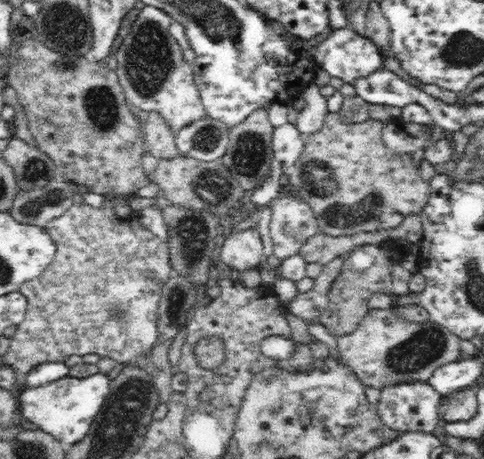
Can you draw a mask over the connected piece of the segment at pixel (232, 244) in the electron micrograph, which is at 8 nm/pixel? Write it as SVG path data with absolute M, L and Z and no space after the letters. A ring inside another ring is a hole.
M256 225L237 234L232 233L220 247L221 260L239 271L258 267L264 254L263 242Z

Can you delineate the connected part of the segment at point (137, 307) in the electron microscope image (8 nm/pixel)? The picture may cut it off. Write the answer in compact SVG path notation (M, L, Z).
M110 191L102 194L102 204L100 206L92 206L92 204L78 202L72 203L68 210L64 211L63 215L58 218L49 220L46 224L46 228L49 230L52 239L55 240L57 247L59 248L56 253L54 262L48 266L44 276L38 279L32 280L32 282L26 282L26 284L20 286L20 291L24 295L28 295L28 310L26 311L24 322L17 326L15 335L10 339L10 348L8 354L4 356L5 363L14 375L13 390L16 392L19 399L20 394L24 390L28 390L27 377L30 374L30 370L35 366L42 364L43 362L63 362L68 360L70 356L88 356L88 354L98 354L101 357L112 358L118 363L130 363L135 360L140 354L146 354L149 348L154 344L157 335L157 308L161 299L161 292L164 283L174 273L174 265L172 265L171 248L168 242L160 240L156 234L153 234L152 230L146 228L142 224L142 216L138 210L132 208L133 195L118 193L118 191Z

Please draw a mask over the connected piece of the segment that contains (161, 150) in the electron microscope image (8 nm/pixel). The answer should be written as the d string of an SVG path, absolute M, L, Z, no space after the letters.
M158 110L148 112L143 129L145 150L148 154L158 158L178 155L176 136L176 131L162 112Z

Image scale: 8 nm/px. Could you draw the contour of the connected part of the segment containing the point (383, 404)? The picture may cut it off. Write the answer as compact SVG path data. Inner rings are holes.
M428 381L398 382L386 384L380 389L380 399L375 408L381 421L395 432L433 431L440 422L440 405L444 395Z

